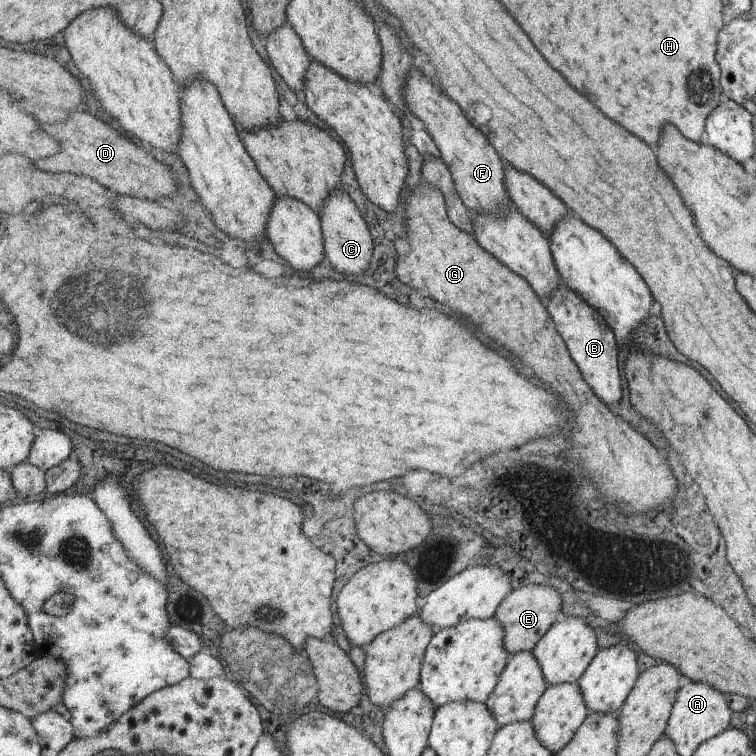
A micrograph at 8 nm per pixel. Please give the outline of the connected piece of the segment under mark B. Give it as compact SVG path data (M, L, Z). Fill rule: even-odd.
M563 284L553 290L553 296L547 301L548 310L556 324L557 330L563 336L573 360L581 368L585 380L591 384L593 392L605 400L605 404L613 406L619 404L623 398L623 377L621 378L621 368L617 362L617 345L619 340L613 328L607 324L604 316L597 312L589 302L585 302L575 290Z

